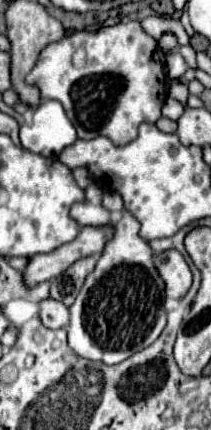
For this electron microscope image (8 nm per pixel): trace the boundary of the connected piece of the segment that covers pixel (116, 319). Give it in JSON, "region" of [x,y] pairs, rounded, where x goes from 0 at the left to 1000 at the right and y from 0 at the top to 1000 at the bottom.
{"region":[[[578,488],[540,553],[502,567],[445,633],[408,647],[360,702],[332,712],[322,800],[389,833],[559,847],[711,805],[787,758],[768,716],[777,656],[730,623],[711,572],[654,549],[654,535],[654,512],[607,488]]]}

